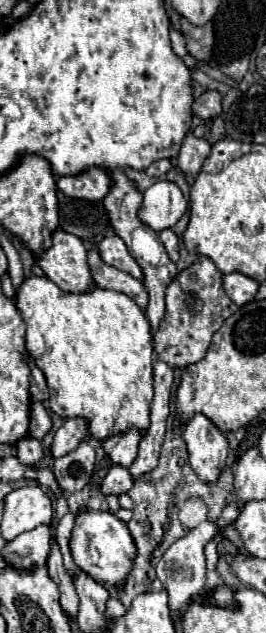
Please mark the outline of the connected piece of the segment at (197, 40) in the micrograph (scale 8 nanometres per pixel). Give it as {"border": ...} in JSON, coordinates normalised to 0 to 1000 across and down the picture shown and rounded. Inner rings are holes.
{"border":[[[680,30],[680,49],[703,62],[703,81],[718,90],[733,90],[741,96],[786,96],[801,87],[801,71],[808,71],[808,55],[801,55],[801,39],[778,36],[763,43],[733,43],[711,33]],[[718,46],[771,46],[771,52],[748,55],[718,55]]]}

